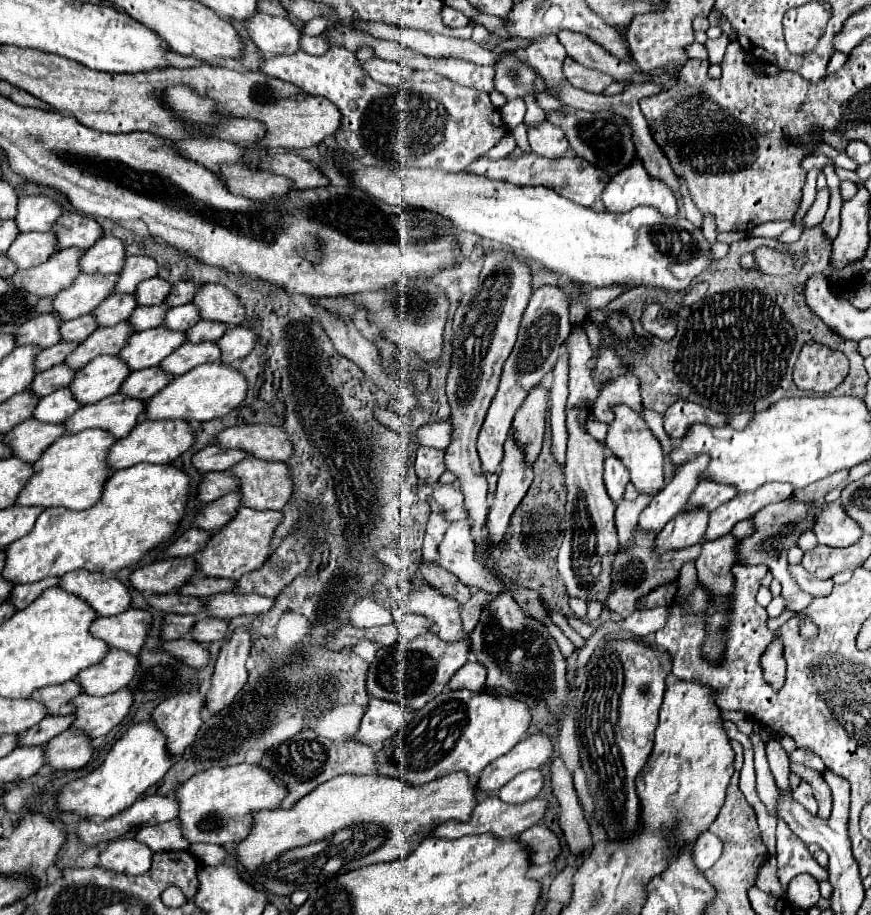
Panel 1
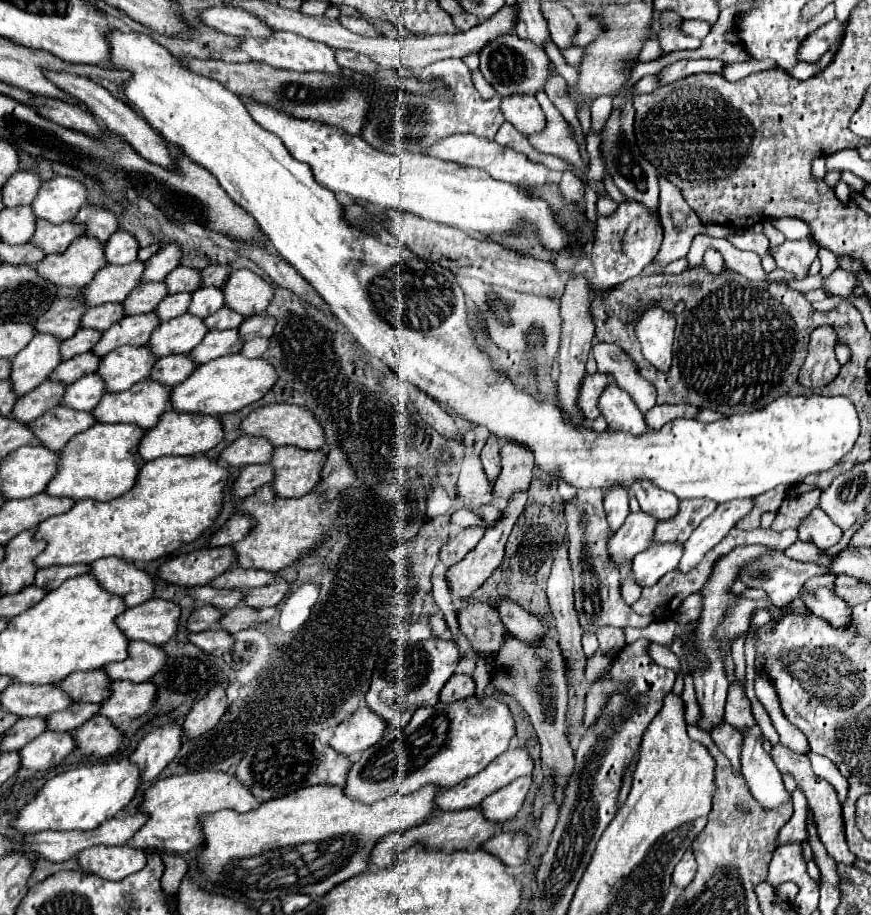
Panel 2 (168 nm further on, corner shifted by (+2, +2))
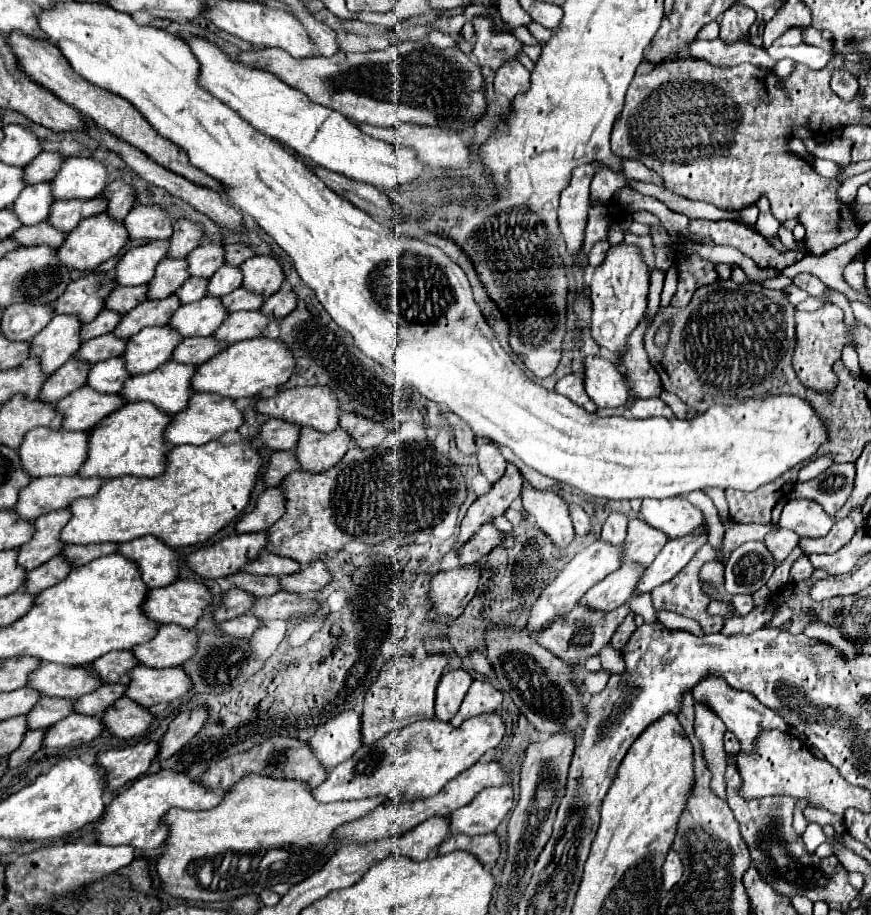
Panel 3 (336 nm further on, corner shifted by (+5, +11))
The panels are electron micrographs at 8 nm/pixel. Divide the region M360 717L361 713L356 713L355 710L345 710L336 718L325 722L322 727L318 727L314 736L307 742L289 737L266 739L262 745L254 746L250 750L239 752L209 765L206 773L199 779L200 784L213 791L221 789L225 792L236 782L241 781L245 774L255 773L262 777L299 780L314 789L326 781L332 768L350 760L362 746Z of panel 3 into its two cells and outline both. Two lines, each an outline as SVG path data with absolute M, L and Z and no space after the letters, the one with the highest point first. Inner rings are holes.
M345 710L318 727L314 736L307 740L324 770L330 771L341 762L347 762L362 746L360 717L361 713L355 710Z
M277 737L266 739L262 745L254 746L250 750L239 752L239 754L223 758L209 765L206 773L202 774L199 781L200 784L204 785L204 788L213 791L221 789L225 792L236 782L241 781L245 774L249 773L276 779L299 780L305 782L309 788L314 789L326 781L329 771L324 770L318 763L307 742L289 737Z

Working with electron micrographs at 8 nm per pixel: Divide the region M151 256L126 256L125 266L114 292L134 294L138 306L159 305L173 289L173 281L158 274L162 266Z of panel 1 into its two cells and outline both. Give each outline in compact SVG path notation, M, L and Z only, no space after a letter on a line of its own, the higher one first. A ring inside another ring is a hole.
M126 256L125 266L120 272L120 279L114 292L135 294L138 285L146 279L158 276L162 266L151 256Z
M155 276L142 281L134 295L137 298L138 306L159 305L166 301L172 289L173 281L171 279Z

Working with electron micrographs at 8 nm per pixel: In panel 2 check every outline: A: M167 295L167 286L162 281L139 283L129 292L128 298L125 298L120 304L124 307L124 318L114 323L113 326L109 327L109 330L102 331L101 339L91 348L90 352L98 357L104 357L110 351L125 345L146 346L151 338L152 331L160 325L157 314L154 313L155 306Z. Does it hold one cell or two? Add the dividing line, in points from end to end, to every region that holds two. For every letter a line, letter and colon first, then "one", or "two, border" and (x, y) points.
A: two, border (153, 312), (142, 312), (124, 316)

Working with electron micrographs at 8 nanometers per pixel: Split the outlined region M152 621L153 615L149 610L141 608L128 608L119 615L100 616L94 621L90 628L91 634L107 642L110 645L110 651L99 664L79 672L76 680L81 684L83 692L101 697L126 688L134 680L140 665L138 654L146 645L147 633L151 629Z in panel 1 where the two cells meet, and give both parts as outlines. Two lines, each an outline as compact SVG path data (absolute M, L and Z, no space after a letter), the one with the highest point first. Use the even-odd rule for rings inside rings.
M128 608L119 615L98 617L91 625L90 631L107 642L110 648L139 654L146 645L152 621L153 615L149 610Z
M110 648L99 664L79 672L76 680L87 695L101 697L126 688L134 680L139 665L138 654Z

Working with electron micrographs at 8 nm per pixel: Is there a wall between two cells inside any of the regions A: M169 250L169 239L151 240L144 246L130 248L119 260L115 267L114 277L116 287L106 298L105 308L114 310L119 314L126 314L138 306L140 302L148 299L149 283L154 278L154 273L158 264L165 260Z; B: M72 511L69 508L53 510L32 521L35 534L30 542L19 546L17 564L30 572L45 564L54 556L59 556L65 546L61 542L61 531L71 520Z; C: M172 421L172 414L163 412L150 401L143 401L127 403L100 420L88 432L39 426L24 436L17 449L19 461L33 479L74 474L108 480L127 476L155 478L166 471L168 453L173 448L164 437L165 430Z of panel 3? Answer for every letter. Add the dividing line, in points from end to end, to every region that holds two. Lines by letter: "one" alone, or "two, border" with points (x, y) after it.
A: two, border (116, 285), (132, 285), (148, 285)
B: one
C: two, border (88, 432), (88, 452), (77, 473)

